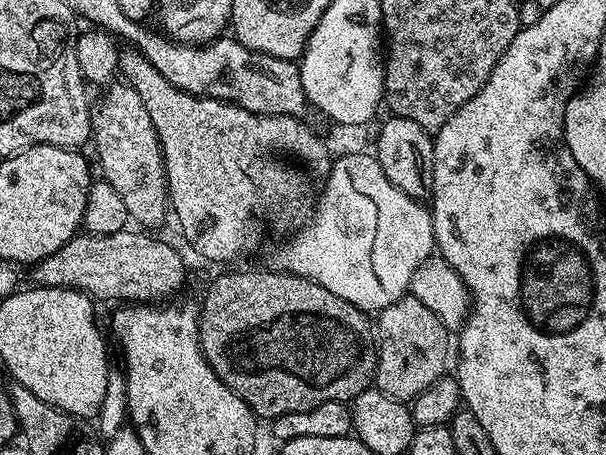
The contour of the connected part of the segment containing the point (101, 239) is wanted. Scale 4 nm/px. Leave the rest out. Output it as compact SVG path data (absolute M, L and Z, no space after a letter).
M125 229L109 235L90 235L78 233L58 253L50 253L40 263L31 268L31 282L38 287L73 287L83 291L93 300L120 299L116 301L135 301L140 305L156 305L168 301L172 294L184 283L184 259L164 239L155 239L155 234L144 229Z

